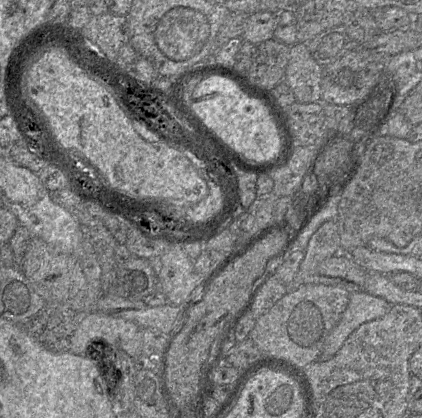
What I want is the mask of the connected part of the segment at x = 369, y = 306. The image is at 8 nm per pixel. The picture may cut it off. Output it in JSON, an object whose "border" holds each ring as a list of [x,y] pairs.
{"border":[[[351,290],[348,306],[327,336],[317,361],[331,359],[360,325],[384,316],[391,307],[392,304],[384,298],[373,296],[364,290]]]}

